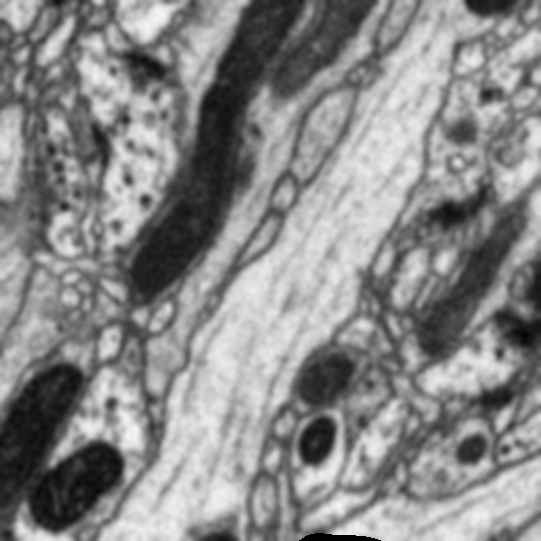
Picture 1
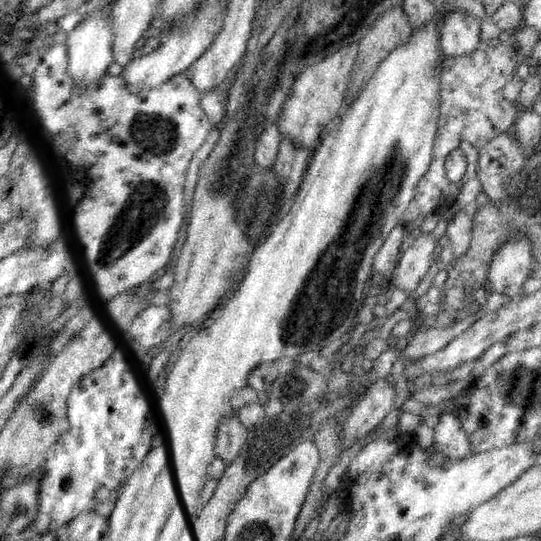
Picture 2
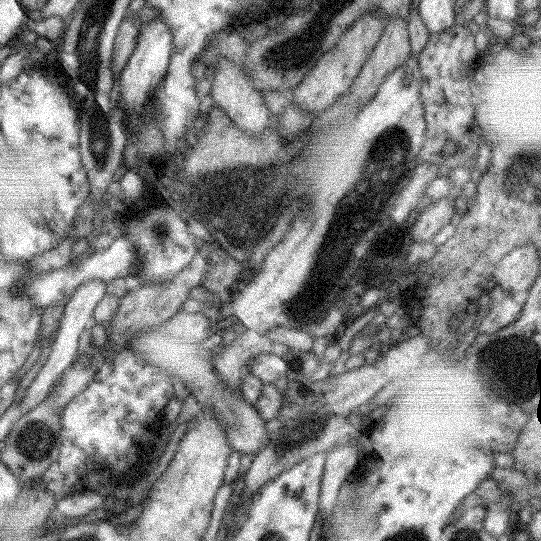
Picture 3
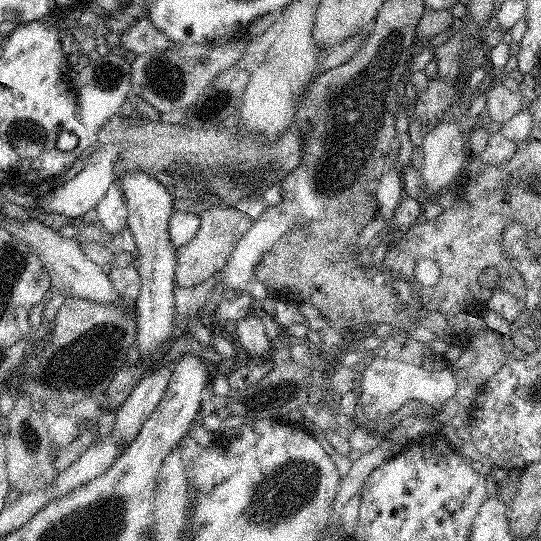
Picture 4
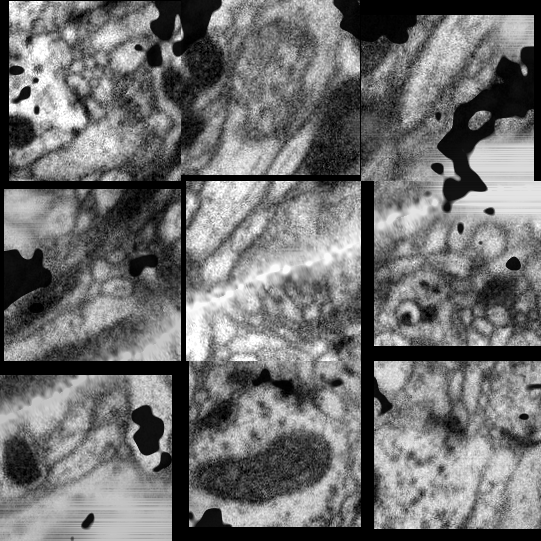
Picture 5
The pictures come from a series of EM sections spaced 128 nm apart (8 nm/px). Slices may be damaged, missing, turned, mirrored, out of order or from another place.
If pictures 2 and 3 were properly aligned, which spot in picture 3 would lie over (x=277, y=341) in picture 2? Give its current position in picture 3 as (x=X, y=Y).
(x=282, y=326)

